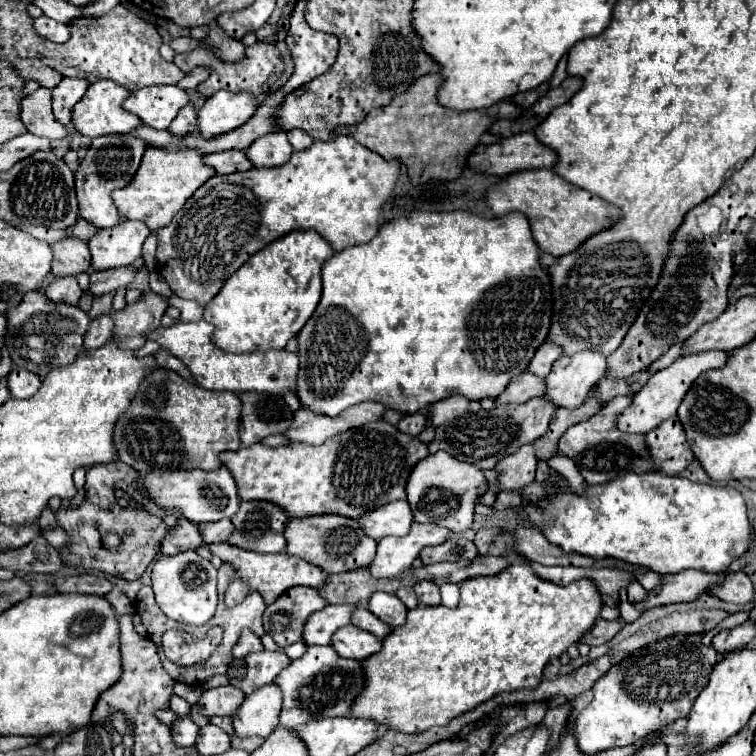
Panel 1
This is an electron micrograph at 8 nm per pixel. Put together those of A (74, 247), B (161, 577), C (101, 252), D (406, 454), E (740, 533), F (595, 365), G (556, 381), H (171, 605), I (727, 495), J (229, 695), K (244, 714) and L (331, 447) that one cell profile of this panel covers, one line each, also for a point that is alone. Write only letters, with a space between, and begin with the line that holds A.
A
B H
C
D L
E I
F G
J
K

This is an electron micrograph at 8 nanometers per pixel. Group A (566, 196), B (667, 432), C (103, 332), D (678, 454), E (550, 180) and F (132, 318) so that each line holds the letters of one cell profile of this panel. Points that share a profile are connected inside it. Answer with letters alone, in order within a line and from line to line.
A E
B D
C
F

